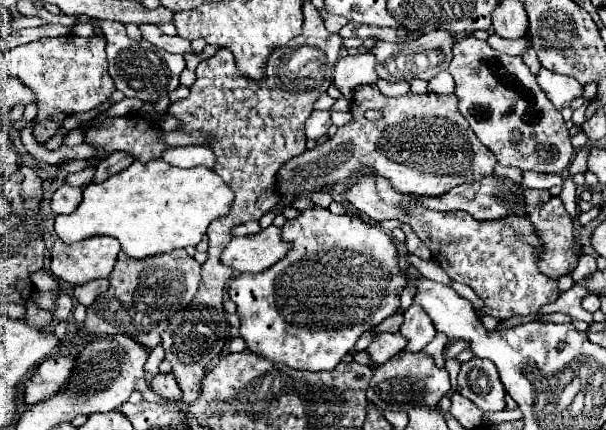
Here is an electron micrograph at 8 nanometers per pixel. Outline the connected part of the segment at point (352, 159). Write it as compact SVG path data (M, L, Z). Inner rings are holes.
M361 85L351 99L353 119L339 127L337 133L315 149L289 159L275 179L275 193L291 203L299 197L309 197L325 185L345 183L361 175L385 177L395 191L415 195L443 195L449 189L479 181L493 173L497 159L483 147L467 119L457 109L459 97L455 93L413 93L403 97L385 97L377 85ZM367 109L381 109L383 119L371 123L363 117Z

